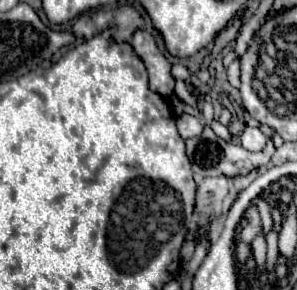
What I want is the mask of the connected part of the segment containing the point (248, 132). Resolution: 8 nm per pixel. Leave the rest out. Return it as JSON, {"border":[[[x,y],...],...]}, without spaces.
{"border":[[[245,126],[243,134],[241,134],[241,146],[249,152],[259,152],[265,148],[265,134],[259,130],[259,128],[253,128],[253,126]]]}

